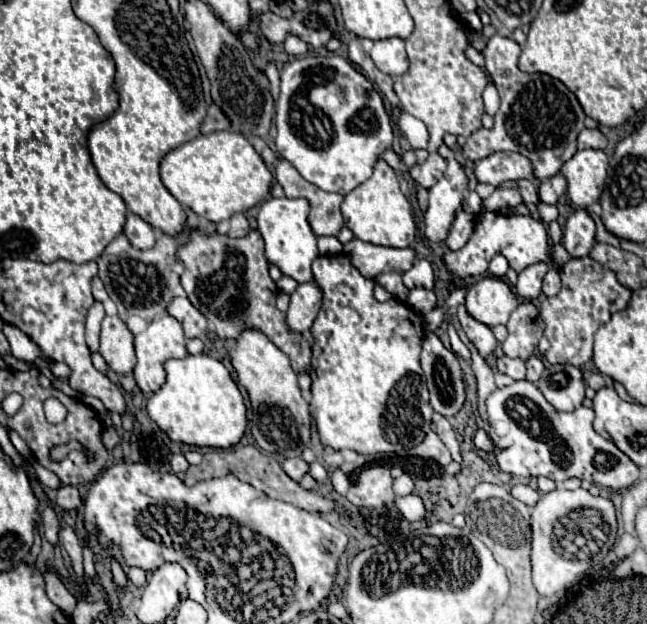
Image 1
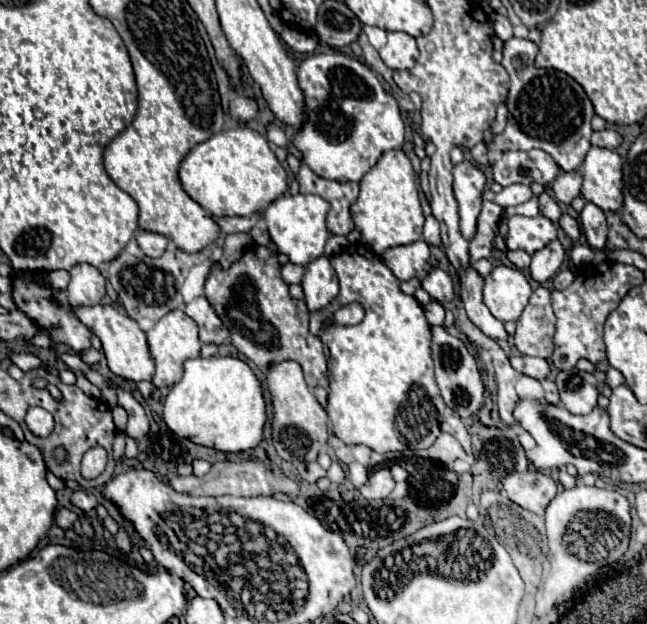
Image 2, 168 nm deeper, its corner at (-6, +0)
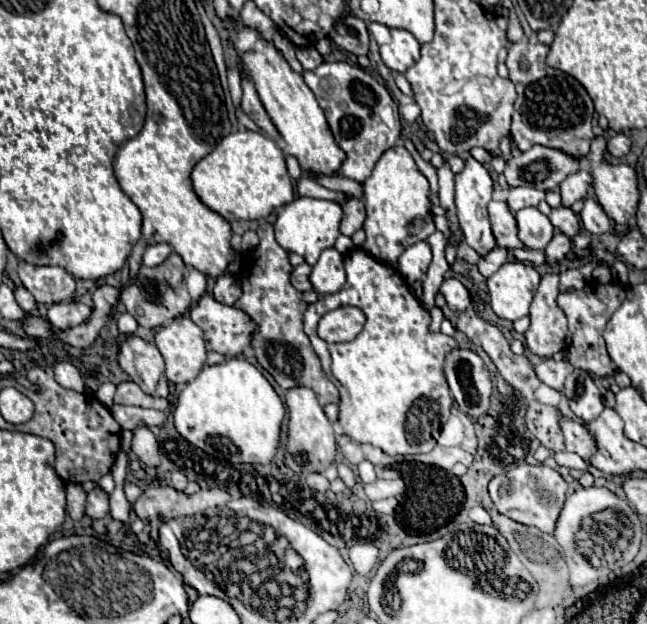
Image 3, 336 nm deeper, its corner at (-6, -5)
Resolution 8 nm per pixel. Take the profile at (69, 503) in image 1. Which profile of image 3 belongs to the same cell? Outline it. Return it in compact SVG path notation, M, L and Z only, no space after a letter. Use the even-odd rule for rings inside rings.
M96 487L88 493L86 515L92 519L102 519L106 513L108 513L108 495L100 487Z

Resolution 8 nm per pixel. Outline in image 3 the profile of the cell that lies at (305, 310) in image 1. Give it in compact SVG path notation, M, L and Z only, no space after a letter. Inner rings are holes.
M336 249L322 251L318 263L312 267L310 273L312 289L322 297L328 293L338 293L346 283L346 273L342 265L342 255Z

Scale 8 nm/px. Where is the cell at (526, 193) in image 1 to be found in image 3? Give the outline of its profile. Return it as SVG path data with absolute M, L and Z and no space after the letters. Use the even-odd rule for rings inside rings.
M558 207L558 209L552 209L552 213L548 215L548 219L552 221L554 227L558 227L564 235L568 237L574 237L578 231L580 231L580 223L578 223L578 217L572 209L566 209L566 207Z

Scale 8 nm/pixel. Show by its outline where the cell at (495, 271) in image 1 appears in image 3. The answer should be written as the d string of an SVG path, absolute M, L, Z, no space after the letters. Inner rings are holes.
M514 187L508 191L508 207L512 213L524 209L524 207L536 207L540 201L544 199L544 193L538 191L538 189L532 189L532 187Z

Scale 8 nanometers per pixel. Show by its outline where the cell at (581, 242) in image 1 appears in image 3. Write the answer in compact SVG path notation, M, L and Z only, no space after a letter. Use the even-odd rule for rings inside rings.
M594 199L584 201L584 209L582 209L580 217L582 217L584 229L592 235L602 235L602 233L610 231L610 219Z

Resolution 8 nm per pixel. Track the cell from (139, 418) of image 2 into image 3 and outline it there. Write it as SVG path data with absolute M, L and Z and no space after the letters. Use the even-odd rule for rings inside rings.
M146 425L136 427L132 433L134 433L132 445L130 445L132 451L138 455L142 463L146 463L148 467L156 467L160 463L160 457L158 457L158 441L154 433Z

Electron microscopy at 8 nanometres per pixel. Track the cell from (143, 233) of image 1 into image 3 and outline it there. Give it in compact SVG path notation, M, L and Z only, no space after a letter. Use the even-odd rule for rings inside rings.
M154 243L154 245L148 245L146 251L144 251L144 265L146 267L158 267L160 263L166 261L166 257L170 255L172 247L168 243Z

